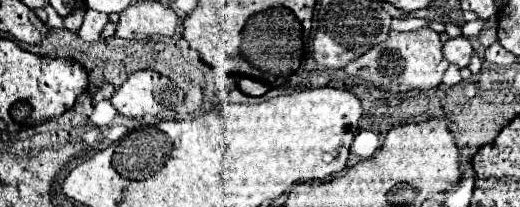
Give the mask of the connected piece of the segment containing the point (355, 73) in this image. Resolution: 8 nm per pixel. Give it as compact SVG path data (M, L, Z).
M417 29L413 33L397 33L391 31L389 39L371 47L365 55L345 67L345 73L351 77L359 77L365 83L389 91L389 93L407 93L413 89L427 91L437 89L441 85L443 73L449 63L443 57L443 43L433 29Z

